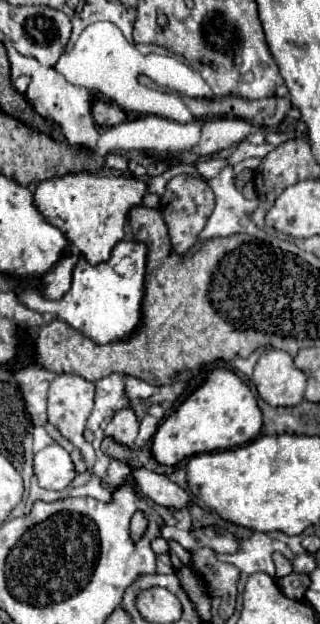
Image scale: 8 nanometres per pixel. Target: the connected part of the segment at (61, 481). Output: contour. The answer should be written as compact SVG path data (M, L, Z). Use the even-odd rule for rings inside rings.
M51 444L35 454L35 476L47 490L65 490L75 478L75 466L65 448Z

